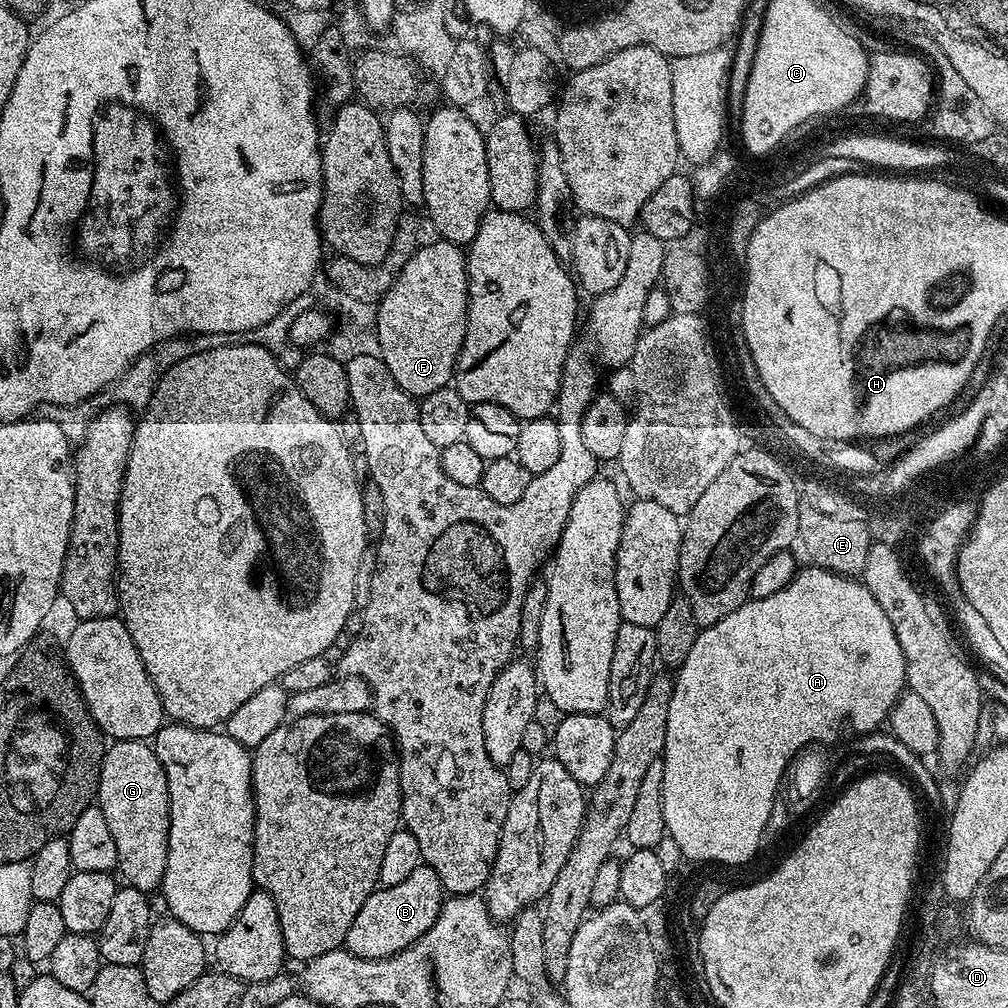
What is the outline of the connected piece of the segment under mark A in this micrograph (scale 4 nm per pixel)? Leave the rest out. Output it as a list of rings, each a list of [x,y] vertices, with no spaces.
[[[815,566],[801,567],[792,581],[778,594],[761,600],[749,599],[738,610],[726,614],[716,624],[697,631],[696,641],[690,654],[678,668],[674,676],[675,688],[669,704],[669,721],[666,725],[666,740],[662,759],[664,762],[664,826],[667,835],[678,842],[682,854],[689,861],[709,860],[712,864],[734,864],[741,866],[745,857],[753,857],[761,851],[760,839],[765,839],[764,816],[767,815],[766,802],[769,800],[774,782],[779,777],[780,767],[785,762],[797,759],[807,744],[832,744],[840,732],[867,734],[877,731],[892,713],[892,707],[900,699],[906,688],[904,655],[902,646],[886,618],[886,610],[870,594],[870,590],[856,578],[839,576]]]

